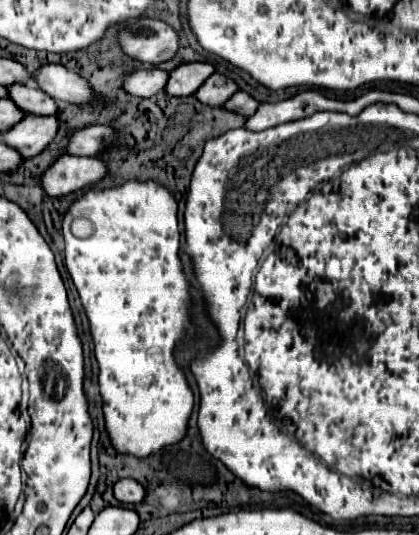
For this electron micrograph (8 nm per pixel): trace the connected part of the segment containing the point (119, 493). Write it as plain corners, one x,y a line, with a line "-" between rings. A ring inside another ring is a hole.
121,478
115,484
115,498
123,504
139,504
145,500
147,490
133,478

